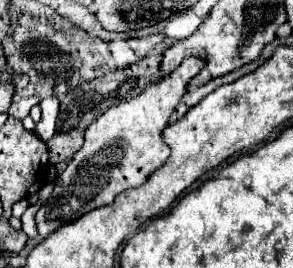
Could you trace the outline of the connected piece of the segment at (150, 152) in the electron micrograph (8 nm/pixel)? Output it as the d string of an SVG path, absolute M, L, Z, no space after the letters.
M196 55L184 57L172 73L158 77L136 99L110 107L86 129L84 147L72 157L64 173L56 179L52 195L36 213L36 229L40 237L48 237L58 227L72 223L92 209L114 203L122 191L146 183L146 179L170 155L170 147L166 145L162 131L168 127L174 109L186 95L188 81L200 73L204 63L206 61Z

